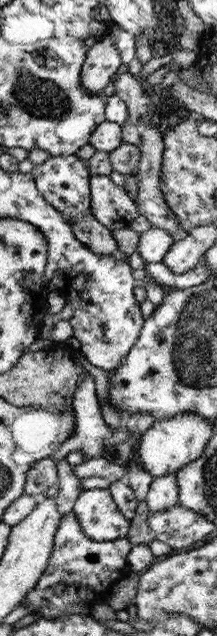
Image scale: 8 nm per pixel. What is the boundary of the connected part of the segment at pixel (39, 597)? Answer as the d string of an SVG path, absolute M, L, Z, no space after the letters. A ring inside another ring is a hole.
M72 511L66 513L56 531L55 550L48 569L22 605L30 607L31 614L47 620L69 616L69 609L79 603L92 609L93 604L104 601L112 586L127 574L127 557L133 547L127 537L108 542L92 540L85 535L77 516Z

